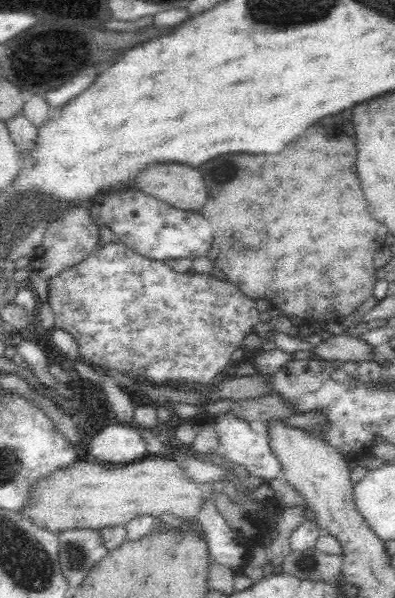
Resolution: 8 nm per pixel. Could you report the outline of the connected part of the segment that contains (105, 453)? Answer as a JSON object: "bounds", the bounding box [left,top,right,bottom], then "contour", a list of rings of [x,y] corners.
{"bounds":[86,422,148,464],"contour":[[[119,422],[101,428],[86,448],[91,461],[109,464],[129,464],[142,459],[148,452],[141,430]]]}

